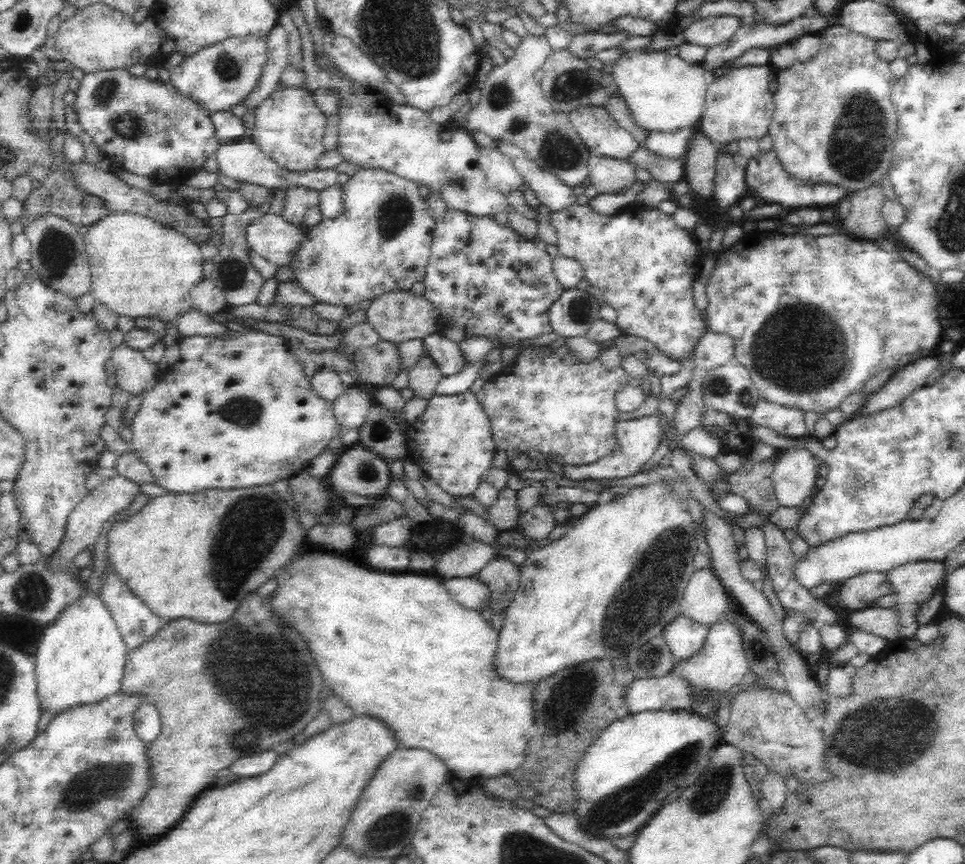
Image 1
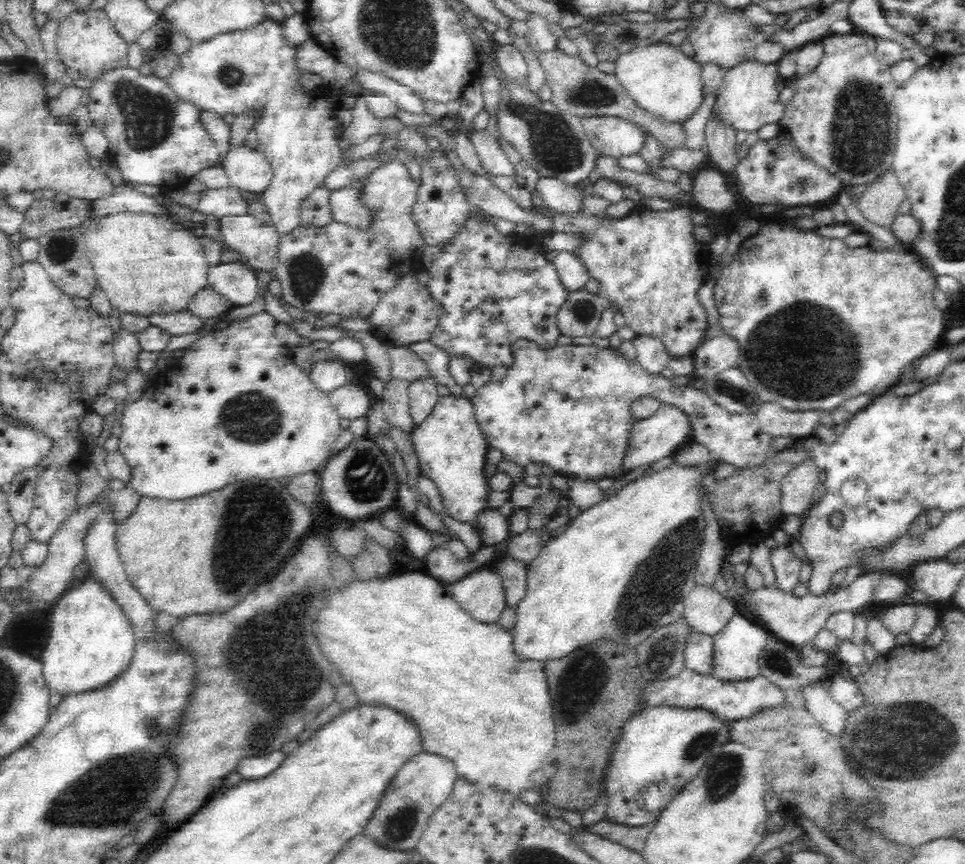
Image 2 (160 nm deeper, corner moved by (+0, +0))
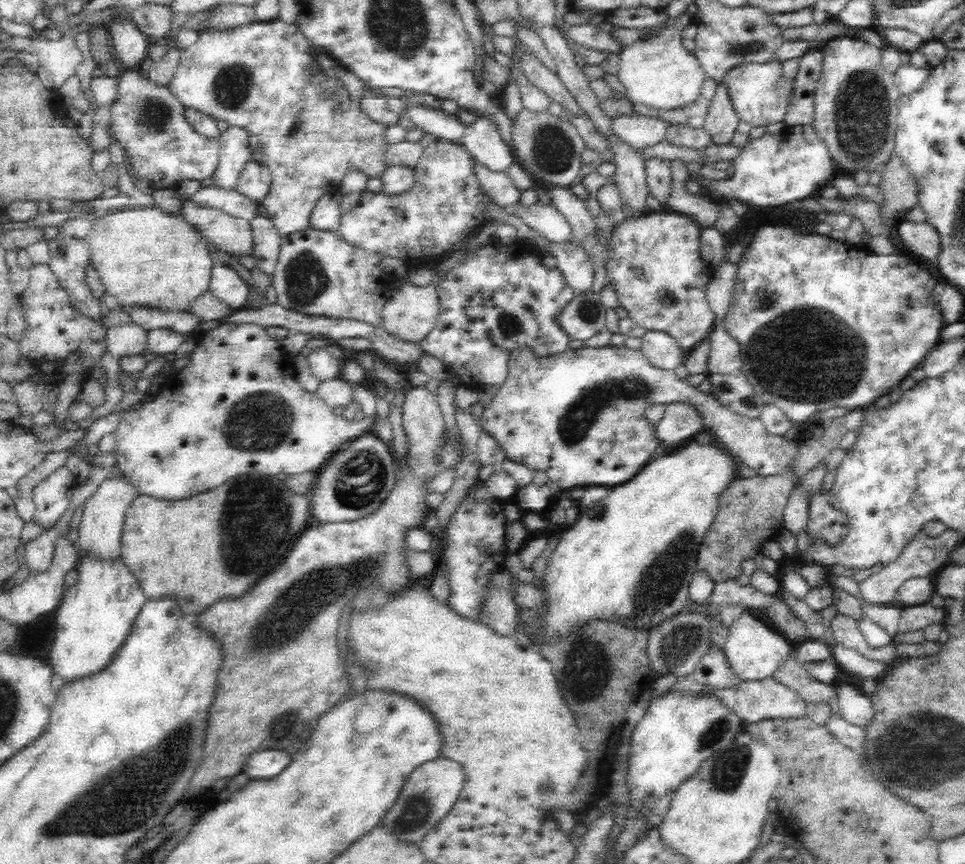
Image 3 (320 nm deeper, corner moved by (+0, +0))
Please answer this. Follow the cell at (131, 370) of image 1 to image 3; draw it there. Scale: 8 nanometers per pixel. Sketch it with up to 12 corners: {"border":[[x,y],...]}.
{"border":[[138,323],[107,330],[112,358],[146,351],[147,330]]}

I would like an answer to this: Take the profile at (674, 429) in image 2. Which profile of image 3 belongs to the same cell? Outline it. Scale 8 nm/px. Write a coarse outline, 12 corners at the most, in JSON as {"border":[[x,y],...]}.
{"border":[[665,405],[652,423],[657,453],[673,452],[699,434],[692,406]]}

